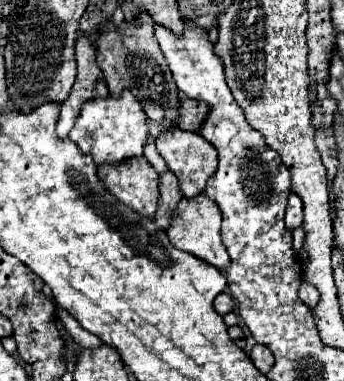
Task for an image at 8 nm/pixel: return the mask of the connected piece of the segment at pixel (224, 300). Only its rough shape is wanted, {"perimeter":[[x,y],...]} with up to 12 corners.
{"perimeter":[[221,293],[215,299],[215,311],[219,315],[231,313],[235,301],[231,295]]}

